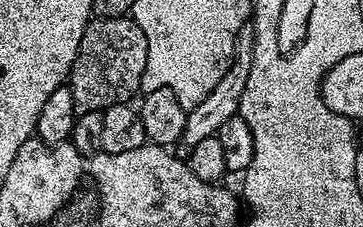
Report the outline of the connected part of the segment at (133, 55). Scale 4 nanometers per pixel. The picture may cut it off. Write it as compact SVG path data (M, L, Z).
M132 17L90 18L67 80L74 112L77 115L102 112L106 107L129 103L132 95L141 91L146 65L147 37Z

